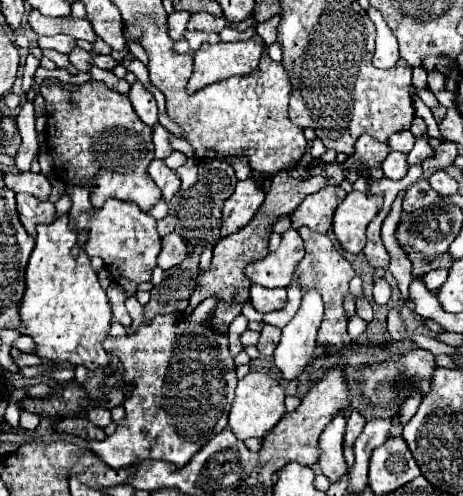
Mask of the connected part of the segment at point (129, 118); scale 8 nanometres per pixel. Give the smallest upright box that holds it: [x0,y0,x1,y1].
[40,80,162,212]

